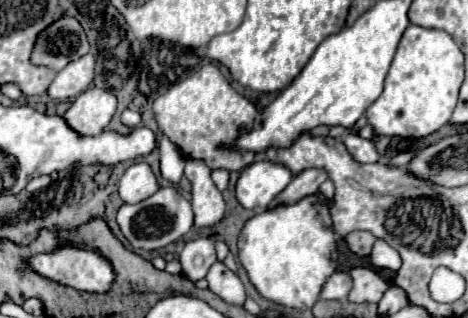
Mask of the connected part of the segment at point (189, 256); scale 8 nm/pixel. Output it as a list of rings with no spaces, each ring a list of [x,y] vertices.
[[[196,238],[186,242],[184,250],[180,252],[180,262],[184,274],[194,282],[206,276],[210,266],[216,262],[216,244],[210,238]]]

